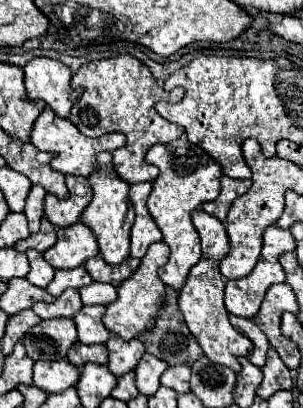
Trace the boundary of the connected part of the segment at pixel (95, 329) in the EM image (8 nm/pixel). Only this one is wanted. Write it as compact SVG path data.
M89 305L89 307L83 307L73 317L81 343L89 343L89 345L91 343L105 343L111 337L111 333L101 323L103 313L105 313L105 305Z

